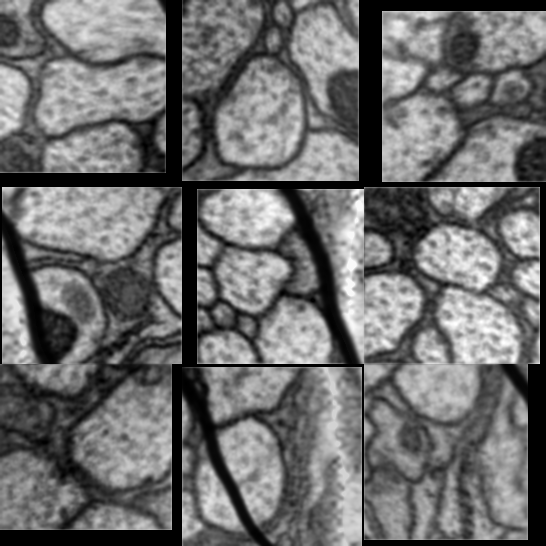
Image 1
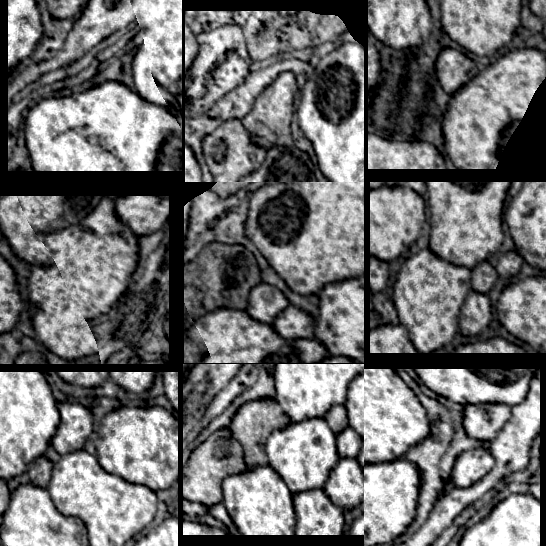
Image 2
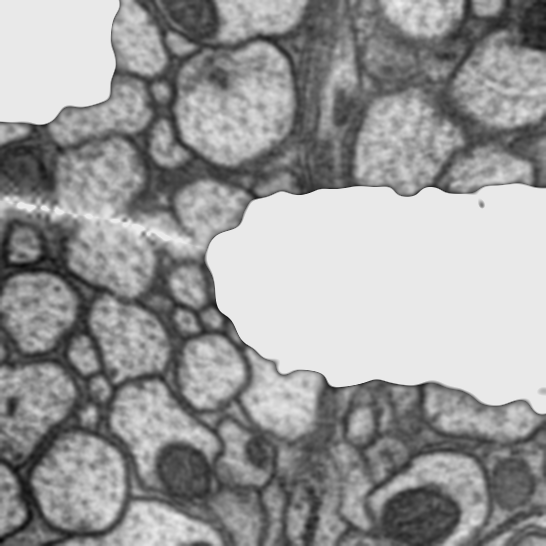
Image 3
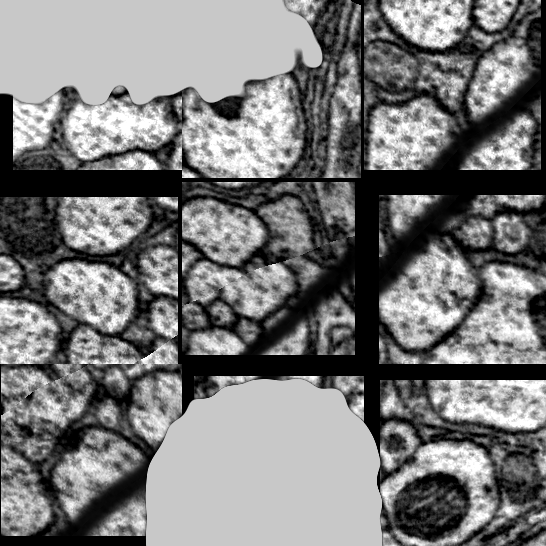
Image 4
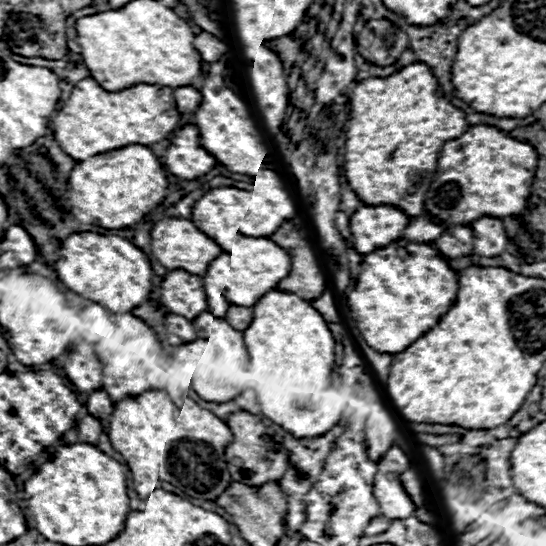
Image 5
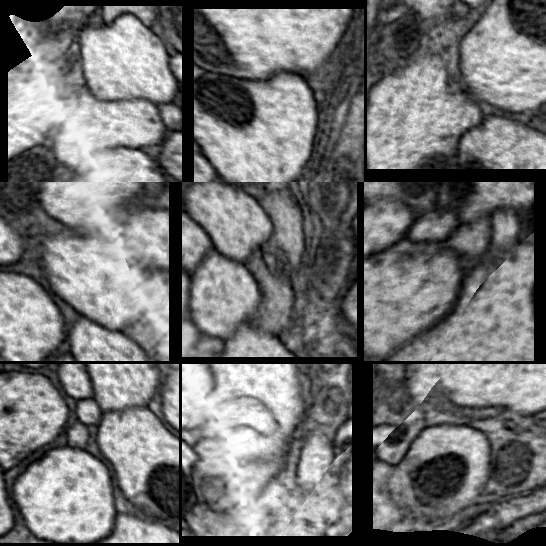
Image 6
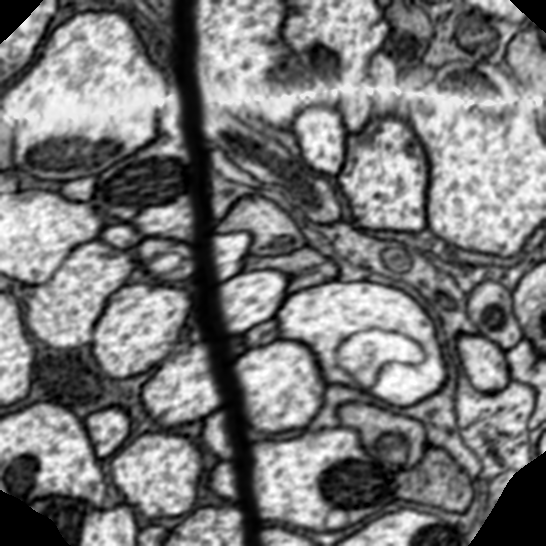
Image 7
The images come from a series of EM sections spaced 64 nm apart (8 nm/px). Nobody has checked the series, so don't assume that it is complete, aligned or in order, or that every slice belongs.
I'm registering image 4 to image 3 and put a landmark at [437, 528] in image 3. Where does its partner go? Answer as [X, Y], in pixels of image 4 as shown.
[445, 521]

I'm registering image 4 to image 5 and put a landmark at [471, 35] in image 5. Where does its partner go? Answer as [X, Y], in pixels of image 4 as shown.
[486, 59]

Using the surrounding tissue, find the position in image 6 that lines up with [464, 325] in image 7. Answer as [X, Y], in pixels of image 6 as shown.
[325, 434]

